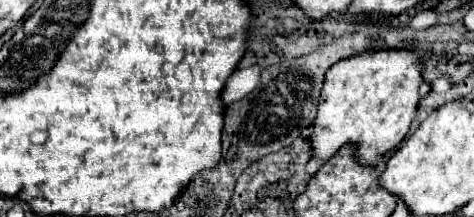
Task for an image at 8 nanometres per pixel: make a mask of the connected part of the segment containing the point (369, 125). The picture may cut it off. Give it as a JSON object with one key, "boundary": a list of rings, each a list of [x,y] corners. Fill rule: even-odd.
{"boundary":[[[380,50],[380,52],[364,52],[362,56],[354,56],[350,60],[342,60],[326,72],[326,80],[318,98],[318,112],[314,120],[314,132],[310,134],[312,156],[328,162],[342,146],[350,144],[356,148],[356,158],[360,164],[370,166],[378,156],[396,148],[408,134],[410,122],[416,116],[416,106],[420,102],[418,86],[422,84],[422,62],[418,54],[402,52],[402,50]]]}

